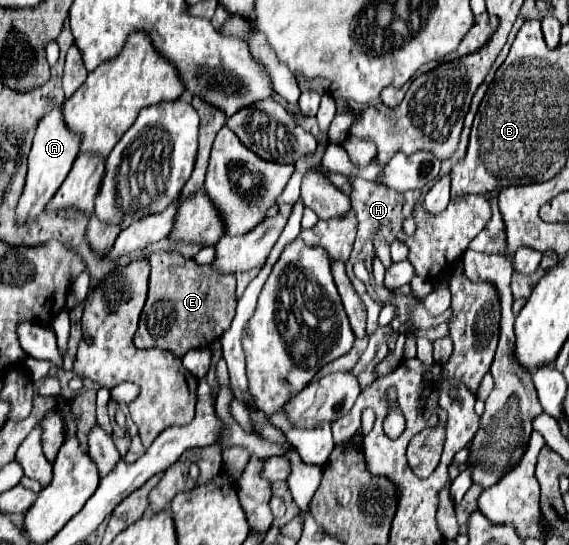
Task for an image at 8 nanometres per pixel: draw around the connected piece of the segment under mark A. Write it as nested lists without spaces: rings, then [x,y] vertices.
[[[60,109],[50,111],[36,129],[34,135],[34,143],[28,155],[28,173],[26,173],[26,183],[24,183],[24,191],[20,195],[18,207],[16,207],[16,223],[18,225],[26,225],[32,223],[46,207],[46,203],[54,197],[54,193],[58,191],[58,187],[64,183],[76,155],[78,155],[78,135],[70,133],[62,121],[62,113]]]

